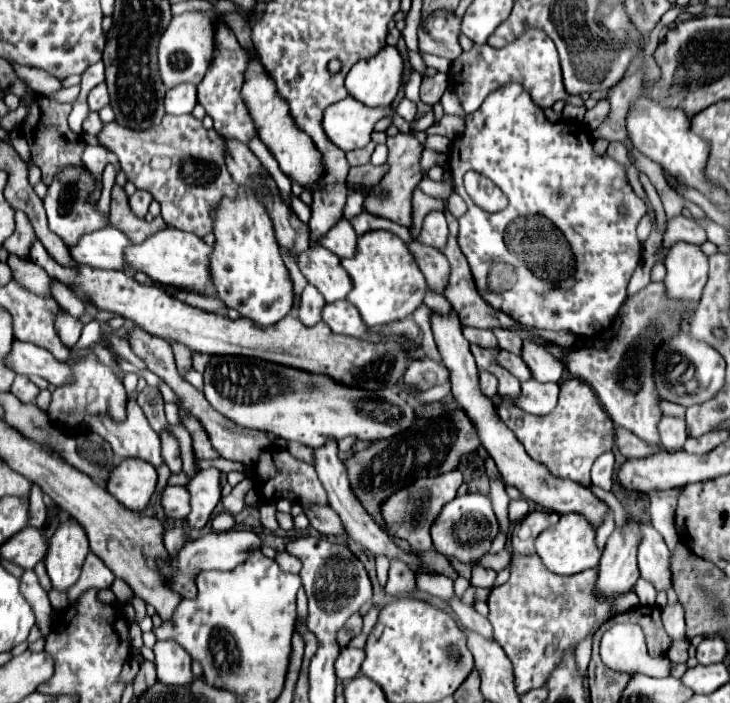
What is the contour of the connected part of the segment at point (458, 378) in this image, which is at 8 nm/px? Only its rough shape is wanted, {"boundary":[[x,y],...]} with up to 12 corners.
{"boundary":[[457,313],[433,315],[451,393],[505,483],[597,529],[609,511],[589,487],[531,461],[479,389]]}

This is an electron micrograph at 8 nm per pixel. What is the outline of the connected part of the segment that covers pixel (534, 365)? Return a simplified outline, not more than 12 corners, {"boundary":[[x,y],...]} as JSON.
{"boundary":[[523,341],[523,361],[539,383],[559,381],[563,365],[541,341]]}

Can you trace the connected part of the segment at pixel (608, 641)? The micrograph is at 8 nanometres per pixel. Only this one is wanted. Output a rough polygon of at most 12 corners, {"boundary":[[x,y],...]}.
{"boundary":[[615,623],[603,633],[609,669],[667,677],[671,661],[649,657],[637,623]]}

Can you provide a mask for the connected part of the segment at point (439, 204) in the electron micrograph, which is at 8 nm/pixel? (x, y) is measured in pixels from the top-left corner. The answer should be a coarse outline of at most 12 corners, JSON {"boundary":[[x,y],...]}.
{"boundary":[[419,189],[413,195],[411,237],[421,235],[423,219],[433,209],[445,209],[445,201]]}

